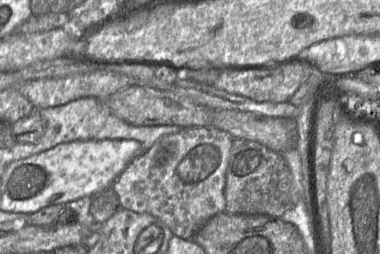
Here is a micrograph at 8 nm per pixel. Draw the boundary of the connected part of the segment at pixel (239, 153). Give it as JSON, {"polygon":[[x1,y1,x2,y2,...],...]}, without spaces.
{"polygon":[[233,139,225,181,225,212,280,218,294,206,292,176,282,155,246,139]]}

